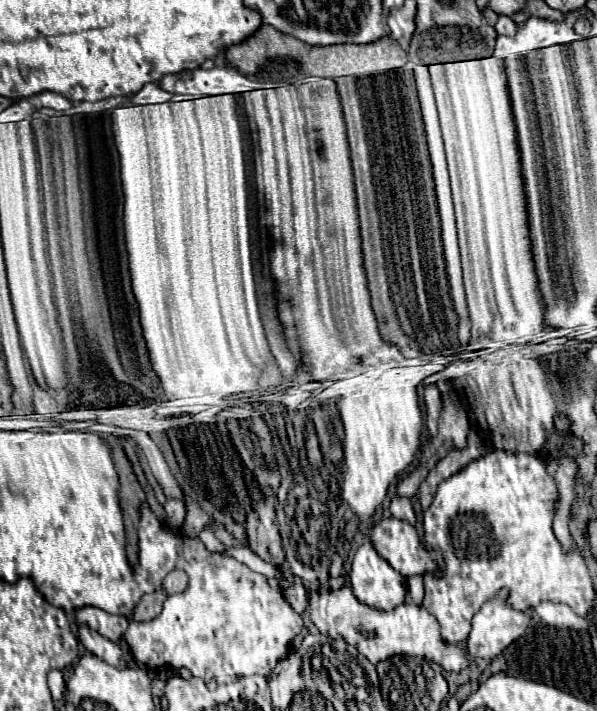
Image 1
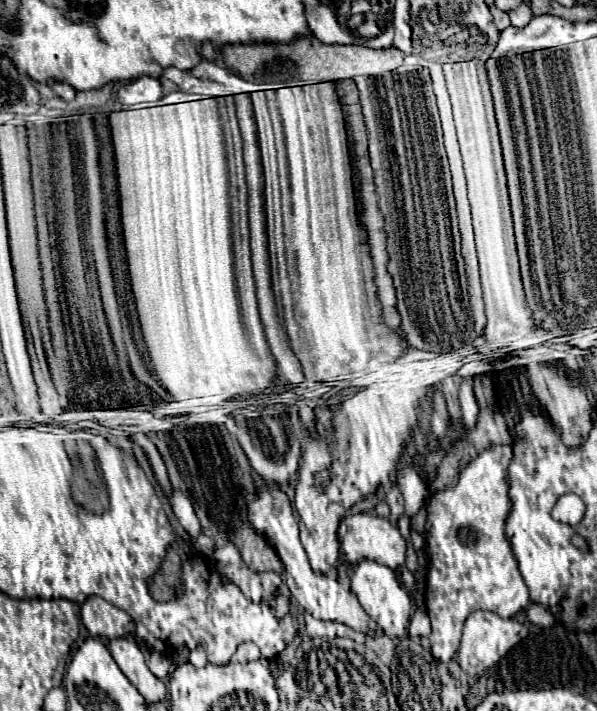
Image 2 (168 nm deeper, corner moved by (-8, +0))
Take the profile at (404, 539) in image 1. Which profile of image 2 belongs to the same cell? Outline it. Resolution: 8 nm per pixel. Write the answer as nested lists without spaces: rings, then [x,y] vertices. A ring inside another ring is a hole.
[[[366,512],[346,514],[338,526],[338,540],[340,540],[340,562],[342,564],[358,564],[364,558],[390,566],[392,570],[404,564],[406,540],[400,536],[400,530],[394,524],[390,524],[386,518],[378,518]]]

